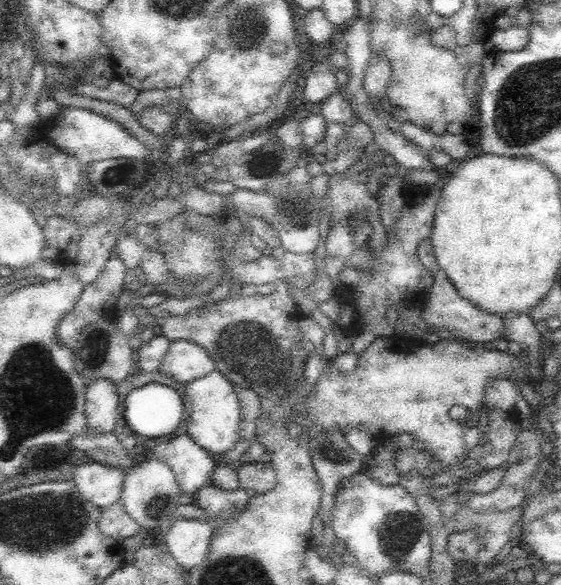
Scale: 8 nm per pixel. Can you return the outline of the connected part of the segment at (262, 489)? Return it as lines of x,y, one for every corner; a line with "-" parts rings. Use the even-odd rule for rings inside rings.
268,459
255,464
238,464
236,468
240,487
250,496
264,496
275,488
277,474

